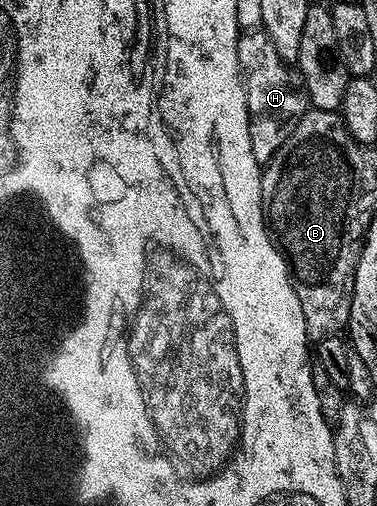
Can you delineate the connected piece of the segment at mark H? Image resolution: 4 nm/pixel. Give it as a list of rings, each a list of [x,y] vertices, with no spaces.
[[[264,29],[244,32],[237,40],[237,64],[245,85],[245,100],[249,110],[251,153],[262,165],[283,145],[289,135],[289,126],[296,123],[307,110],[305,89],[294,68],[286,59],[279,57],[271,37]]]

